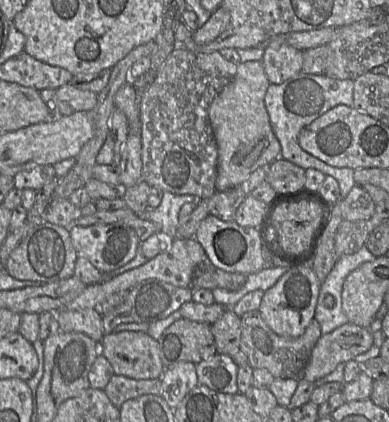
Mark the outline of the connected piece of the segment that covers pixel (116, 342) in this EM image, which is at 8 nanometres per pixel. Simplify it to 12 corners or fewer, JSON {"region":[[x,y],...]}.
{"region":[[141,331],[104,334],[116,375],[161,379],[158,341]]}

